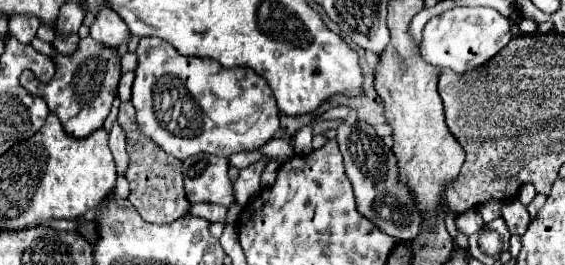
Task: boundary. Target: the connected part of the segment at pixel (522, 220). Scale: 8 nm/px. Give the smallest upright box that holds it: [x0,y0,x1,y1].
[501,200,529,234]

